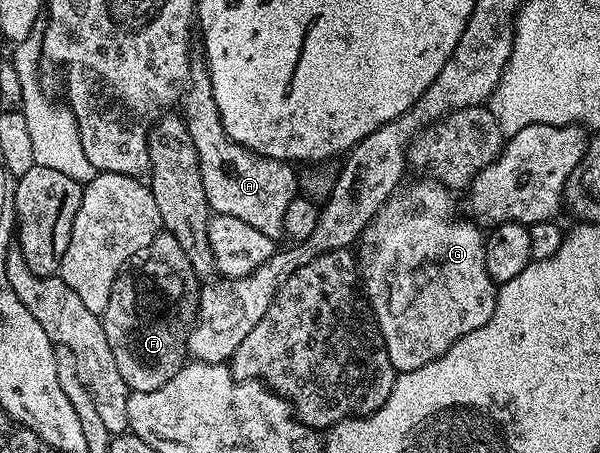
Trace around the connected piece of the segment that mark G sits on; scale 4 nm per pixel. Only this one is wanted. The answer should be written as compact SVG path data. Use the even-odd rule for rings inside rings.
M428 178L418 182L422 183L414 183L411 187L403 186L397 193L391 195L388 202L376 213L374 220L362 230L362 237L356 244L356 258L360 268L360 279L364 284L364 294L374 310L374 316L380 325L380 333L384 337L384 345L388 349L388 357L395 372L398 373L420 369L428 365L428 361L436 361L436 357L445 353L457 339L480 329L480 325L488 322L498 304L498 287L486 271L486 235L483 228L473 218L461 219L458 216L458 207L454 204L455 192L445 187L443 183L435 183L433 179Z

